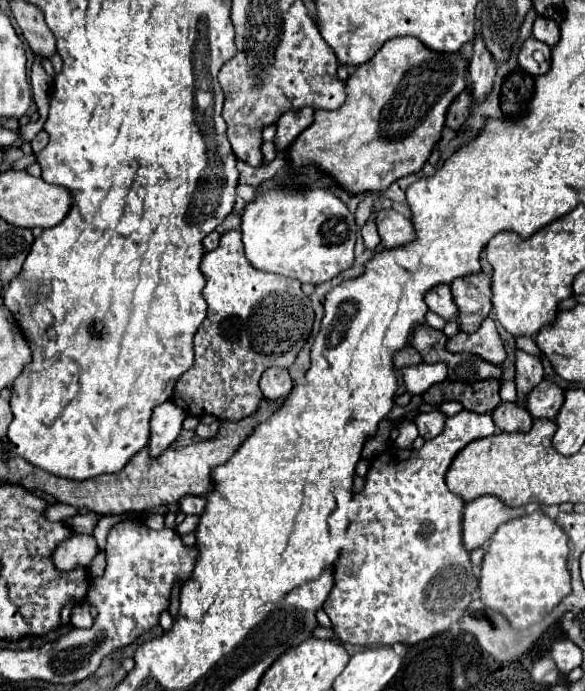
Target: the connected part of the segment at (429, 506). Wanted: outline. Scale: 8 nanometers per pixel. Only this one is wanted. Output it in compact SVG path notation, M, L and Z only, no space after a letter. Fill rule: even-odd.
M461 410L459 414L447 418L445 430L427 440L421 450L391 448L373 460L367 484L355 498L359 502L359 512L355 516L359 526L349 526L349 542L335 562L335 586L325 600L325 612L331 618L333 630L341 642L361 646L393 646L397 642L417 644L449 630L449 626L461 618L463 610L471 602L471 596L477 592L477 578L471 570L469 552L459 536L465 502L449 492L445 474L461 448L465 448L471 440L491 436L495 432L497 428L491 414Z

